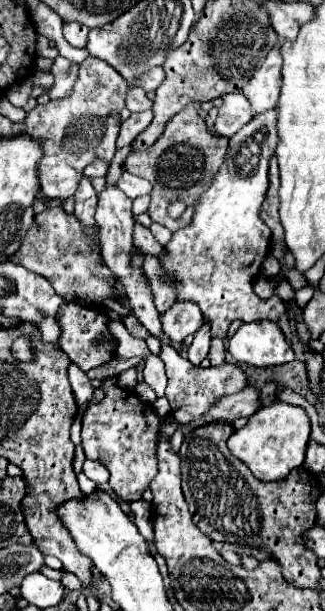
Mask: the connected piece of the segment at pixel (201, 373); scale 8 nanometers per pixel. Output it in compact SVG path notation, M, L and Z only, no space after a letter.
M169 343L161 347L161 355L159 355L165 363L165 369L167 369L167 389L165 389L165 397L169 399L169 405L171 405L171 415L181 421L181 423L187 423L187 421L193 421L197 417L201 417L211 405L213 401L217 401L219 397L223 395L231 395L231 393L237 393L241 389L245 389L247 381L245 381L245 373L237 367L237 365L229 365L229 363L223 363L219 367L193 367L185 357L181 357Z

